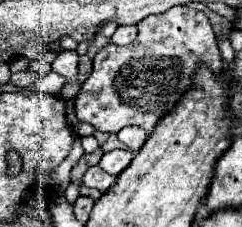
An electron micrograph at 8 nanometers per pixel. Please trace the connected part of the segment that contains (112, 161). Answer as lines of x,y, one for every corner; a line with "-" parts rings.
115,149
115,151
105,153
105,155
101,157
99,165
101,165
109,175
115,175
115,177
117,177
117,175
131,163
133,157
135,157
135,153
129,151
129,149

